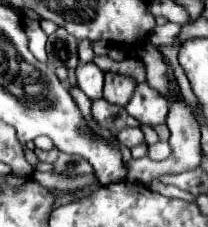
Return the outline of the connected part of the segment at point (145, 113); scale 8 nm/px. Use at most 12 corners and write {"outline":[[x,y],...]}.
{"outline":[[136,86],[128,114],[142,124],[164,124],[166,98],[148,86]]}

